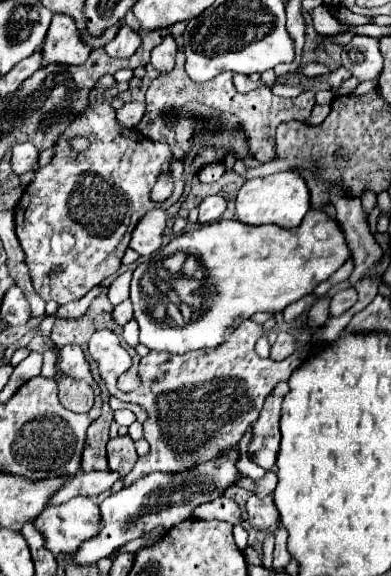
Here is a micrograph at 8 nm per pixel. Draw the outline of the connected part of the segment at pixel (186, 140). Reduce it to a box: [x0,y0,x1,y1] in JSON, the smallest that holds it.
[137,47,315,163]

